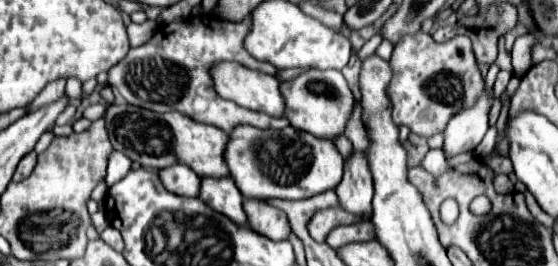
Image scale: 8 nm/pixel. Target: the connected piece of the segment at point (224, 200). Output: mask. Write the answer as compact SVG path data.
M204 176L200 180L200 198L220 214L226 214L236 224L246 224L246 214L242 208L242 194L238 192L232 178L214 180Z

